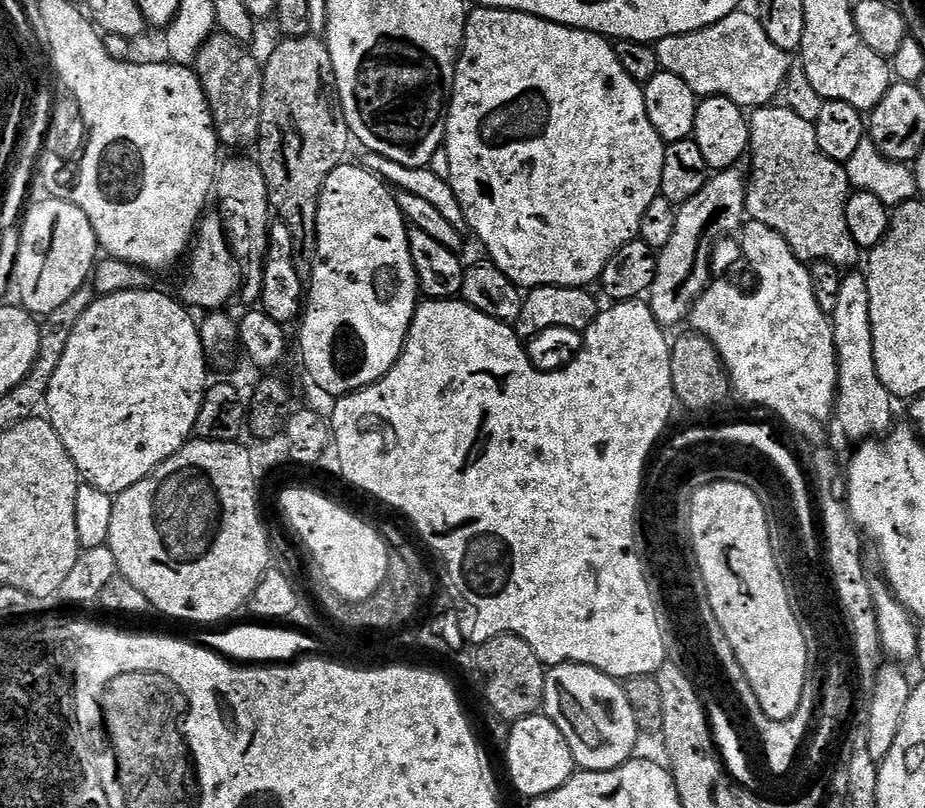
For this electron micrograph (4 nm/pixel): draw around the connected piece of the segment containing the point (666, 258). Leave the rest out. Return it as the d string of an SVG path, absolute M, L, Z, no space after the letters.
M720 170L706 180L701 191L675 209L676 221L672 224L672 233L669 234L664 249L661 252L659 250L655 257L656 273L651 278L650 307L658 314L661 325L676 324L680 319L683 321L694 297L709 283L710 276L699 272L700 243L705 240L708 246L712 246L741 225L746 216L745 191L746 180L743 175L739 176L736 170Z

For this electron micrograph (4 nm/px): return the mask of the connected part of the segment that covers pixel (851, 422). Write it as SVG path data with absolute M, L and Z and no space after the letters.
M849 271L836 292L834 306L830 308L830 323L835 344L838 381L833 404L833 419L854 442L868 437L885 435L884 424L893 425L893 397L881 384L873 360L873 336L869 324L869 290L867 277L860 271Z

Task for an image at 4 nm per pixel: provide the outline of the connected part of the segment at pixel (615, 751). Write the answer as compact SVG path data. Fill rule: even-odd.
M578 663L556 664L547 669L544 677L544 702L542 712L553 721L569 744L575 765L583 771L604 772L622 765L633 752L640 731L632 714L632 707L623 685L612 676L602 674L596 667Z

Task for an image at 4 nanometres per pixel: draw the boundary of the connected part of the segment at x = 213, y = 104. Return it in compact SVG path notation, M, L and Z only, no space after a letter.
M212 34L201 43L194 59L194 71L208 100L216 139L223 147L244 148L260 139L262 64L246 49L227 35Z

